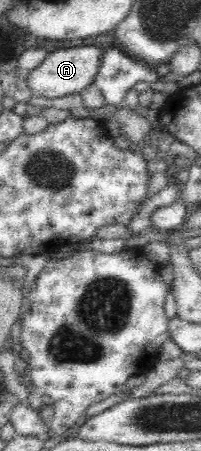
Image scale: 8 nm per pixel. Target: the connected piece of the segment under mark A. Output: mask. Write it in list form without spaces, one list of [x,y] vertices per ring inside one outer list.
[[[94,45],[59,48],[55,52],[49,52],[37,68],[29,70],[27,86],[31,89],[32,95],[43,98],[61,98],[68,94],[80,93],[93,82],[99,68],[99,60],[101,60],[101,48]]]

